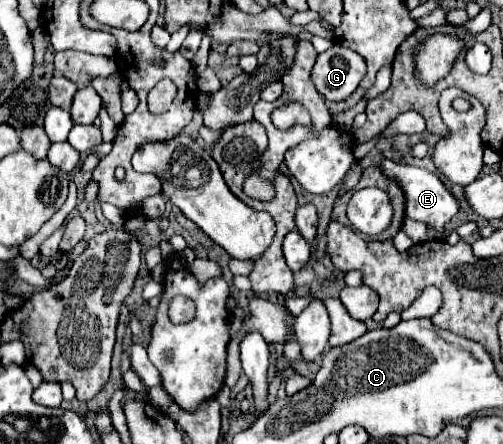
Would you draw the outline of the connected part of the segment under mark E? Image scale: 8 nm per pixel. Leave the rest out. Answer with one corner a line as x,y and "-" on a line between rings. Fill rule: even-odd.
384,158
380,162
380,168
382,168
382,172
386,172
386,176
394,176
394,180
398,180
398,184
402,184
402,190
404,190
404,196
406,196
406,216
408,218
430,224
438,232
442,232
444,224
458,214
460,202
454,198
454,194
442,184
442,180
436,174
432,174
424,168
398,164
398,162
392,162
388,158

